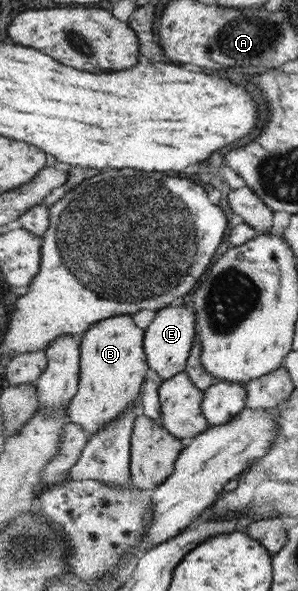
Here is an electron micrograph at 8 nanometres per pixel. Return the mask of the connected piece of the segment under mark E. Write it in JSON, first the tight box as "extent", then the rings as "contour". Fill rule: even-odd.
{"extent":[146,301,195,381],"contour":[[[181,301],[158,310],[157,318],[146,332],[146,353],[150,357],[150,367],[157,371],[164,381],[186,371],[190,361],[190,350],[195,340],[195,318],[192,303]]]}

